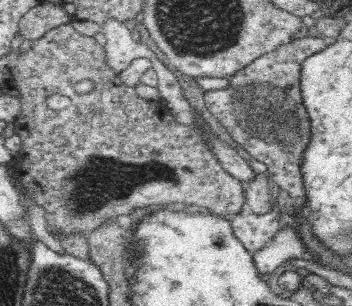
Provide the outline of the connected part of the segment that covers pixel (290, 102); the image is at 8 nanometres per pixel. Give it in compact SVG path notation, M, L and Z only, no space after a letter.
M333 38L295 39L239 70L229 78L229 88L208 90L204 94L206 108L226 127L233 140L253 159L263 162L267 166L265 175L293 199L307 201L302 164L311 142L311 120L301 90L302 66L306 58L325 50L329 44L333 44Z

